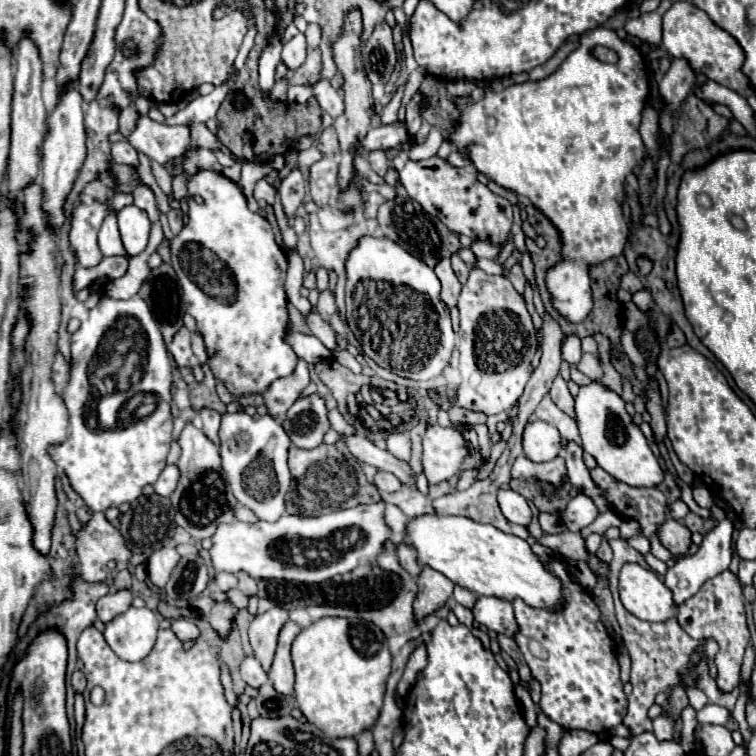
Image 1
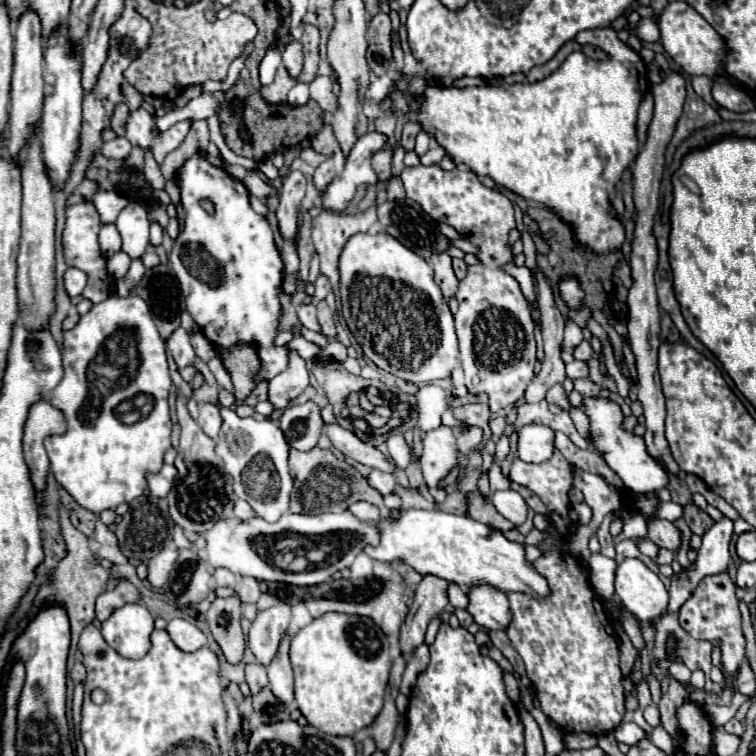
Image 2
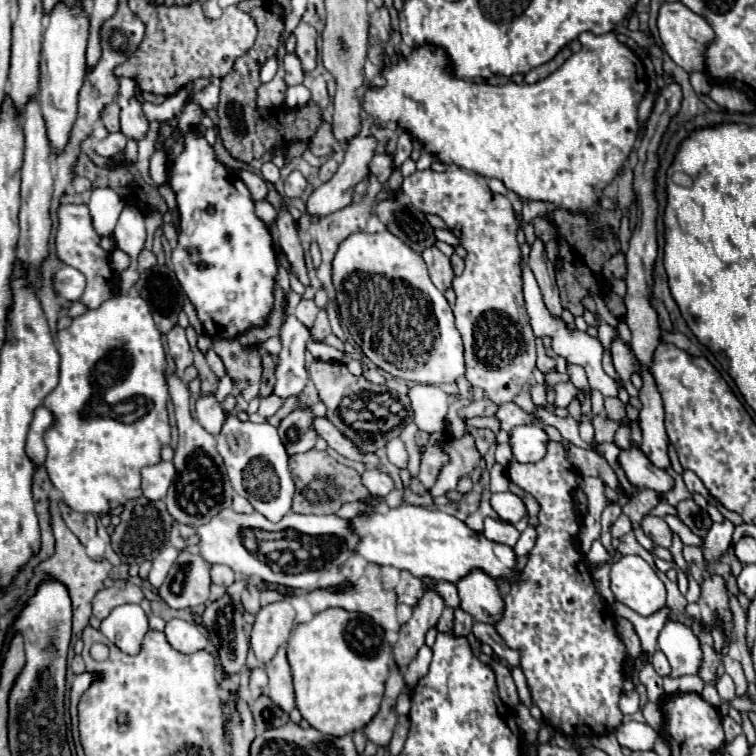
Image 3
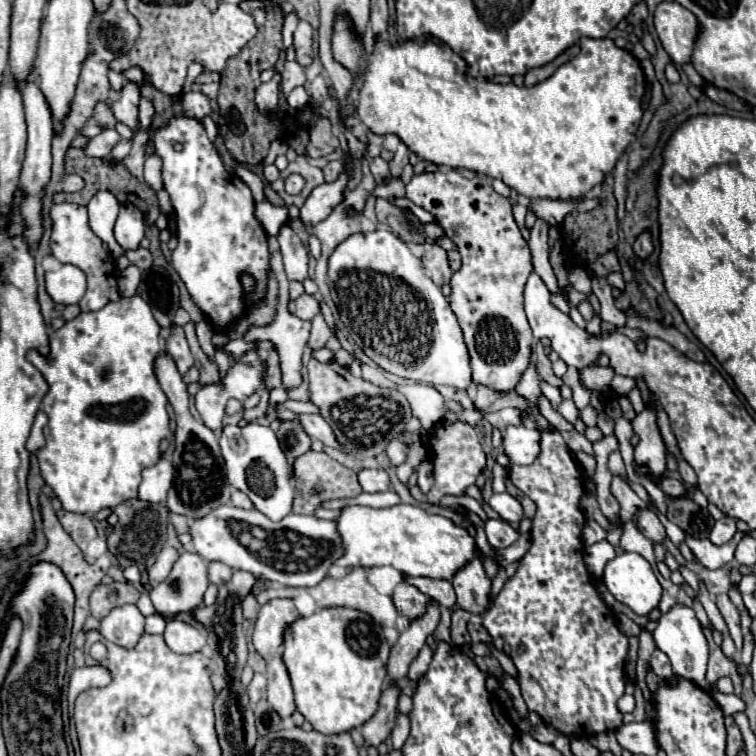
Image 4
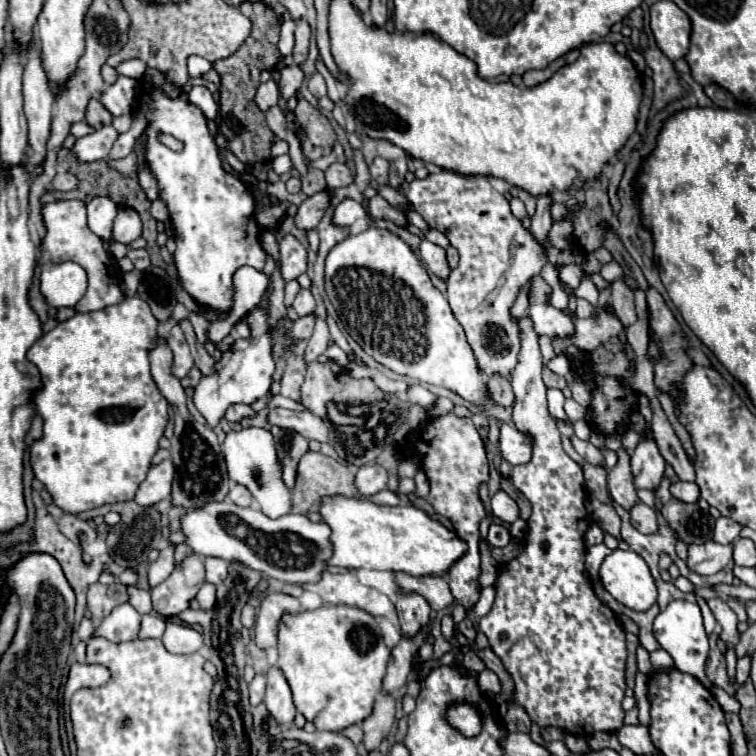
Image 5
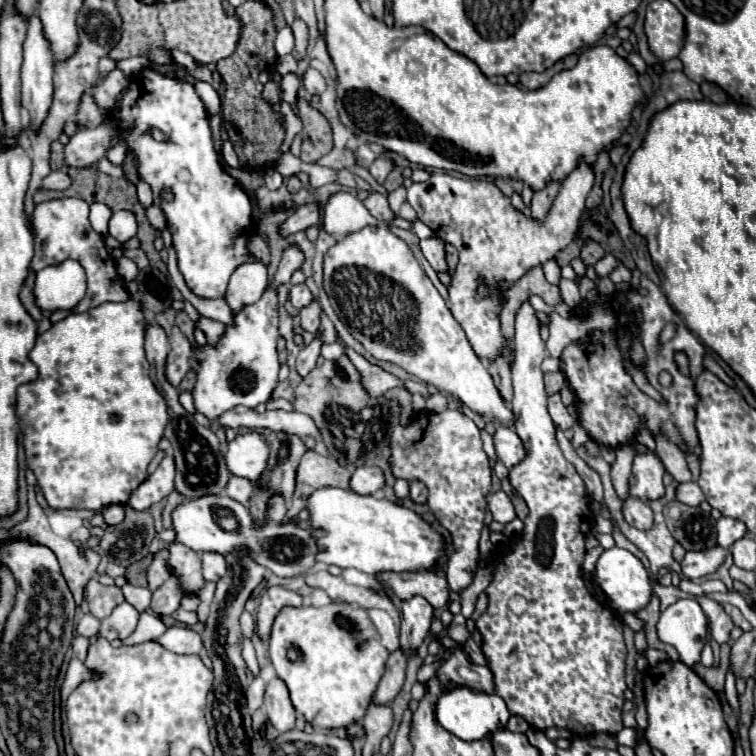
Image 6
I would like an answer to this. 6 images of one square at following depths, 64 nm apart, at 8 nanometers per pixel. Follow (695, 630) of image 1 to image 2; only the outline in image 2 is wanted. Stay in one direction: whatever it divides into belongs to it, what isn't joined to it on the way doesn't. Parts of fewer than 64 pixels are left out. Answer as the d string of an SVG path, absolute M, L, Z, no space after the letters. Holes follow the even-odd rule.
M726 572L716 574L716 576L706 576L696 586L696 592L692 594L692 598L688 598L680 608L680 626L688 634L692 634L694 638L704 638L704 640L714 640L714 638L722 640L722 666L728 676L744 660L744 636L742 636L742 626L740 626L738 598L734 590L736 586L732 584Z

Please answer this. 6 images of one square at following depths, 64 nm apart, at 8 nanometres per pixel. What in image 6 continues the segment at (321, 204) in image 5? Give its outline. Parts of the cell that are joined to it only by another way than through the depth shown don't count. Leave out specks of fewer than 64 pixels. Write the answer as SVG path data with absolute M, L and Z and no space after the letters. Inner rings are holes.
M304 204L302 208L298 208L280 228L280 236L282 238L288 238L290 234L296 234L300 230L306 230L308 226L312 224L318 224L320 222L320 212L318 212L318 206L316 204Z

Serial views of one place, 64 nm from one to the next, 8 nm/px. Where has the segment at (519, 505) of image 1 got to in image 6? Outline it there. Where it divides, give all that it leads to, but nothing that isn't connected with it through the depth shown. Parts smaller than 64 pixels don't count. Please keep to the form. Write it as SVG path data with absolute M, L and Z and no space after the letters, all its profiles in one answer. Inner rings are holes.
M500 490L500 492L494 492L488 496L488 508L492 512L492 518L500 524L506 524L510 520L516 518L514 514L514 506L510 502L510 498Z

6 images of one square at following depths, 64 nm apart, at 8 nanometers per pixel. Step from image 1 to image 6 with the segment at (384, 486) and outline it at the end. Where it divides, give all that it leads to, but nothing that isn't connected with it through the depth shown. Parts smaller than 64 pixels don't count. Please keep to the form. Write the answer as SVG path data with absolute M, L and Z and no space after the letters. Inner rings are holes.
M360 466L350 478L350 488L358 494L376 494L384 486L384 474L378 466Z

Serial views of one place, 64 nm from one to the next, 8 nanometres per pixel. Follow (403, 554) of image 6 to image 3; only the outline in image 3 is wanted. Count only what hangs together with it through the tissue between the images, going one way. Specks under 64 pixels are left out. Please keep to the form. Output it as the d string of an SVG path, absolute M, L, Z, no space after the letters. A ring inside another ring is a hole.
M412 504L388 508L372 514L358 514L350 520L350 532L358 536L356 554L378 566L408 570L418 578L458 582L474 568L482 568L492 578L518 578L514 572L516 554L504 544L486 540L458 518L440 510L426 510Z

